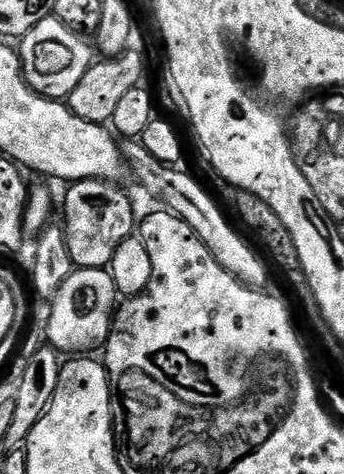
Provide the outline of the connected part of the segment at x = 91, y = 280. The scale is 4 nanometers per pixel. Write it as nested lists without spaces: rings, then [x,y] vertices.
[[[75,268],[59,288],[54,289],[55,301],[47,316],[47,336],[50,347],[59,354],[91,354],[94,348],[102,349],[111,333],[111,322],[117,311],[115,283],[107,268]]]

